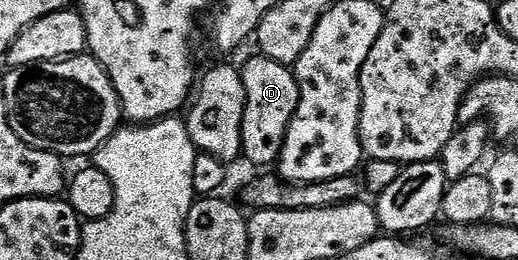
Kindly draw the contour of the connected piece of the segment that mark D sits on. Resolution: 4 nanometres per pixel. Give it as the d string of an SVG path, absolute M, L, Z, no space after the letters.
M261 56L248 59L241 71L246 85L242 153L245 161L255 162L258 166L273 167L282 154L288 128L298 107L298 81L294 79L291 67Z

